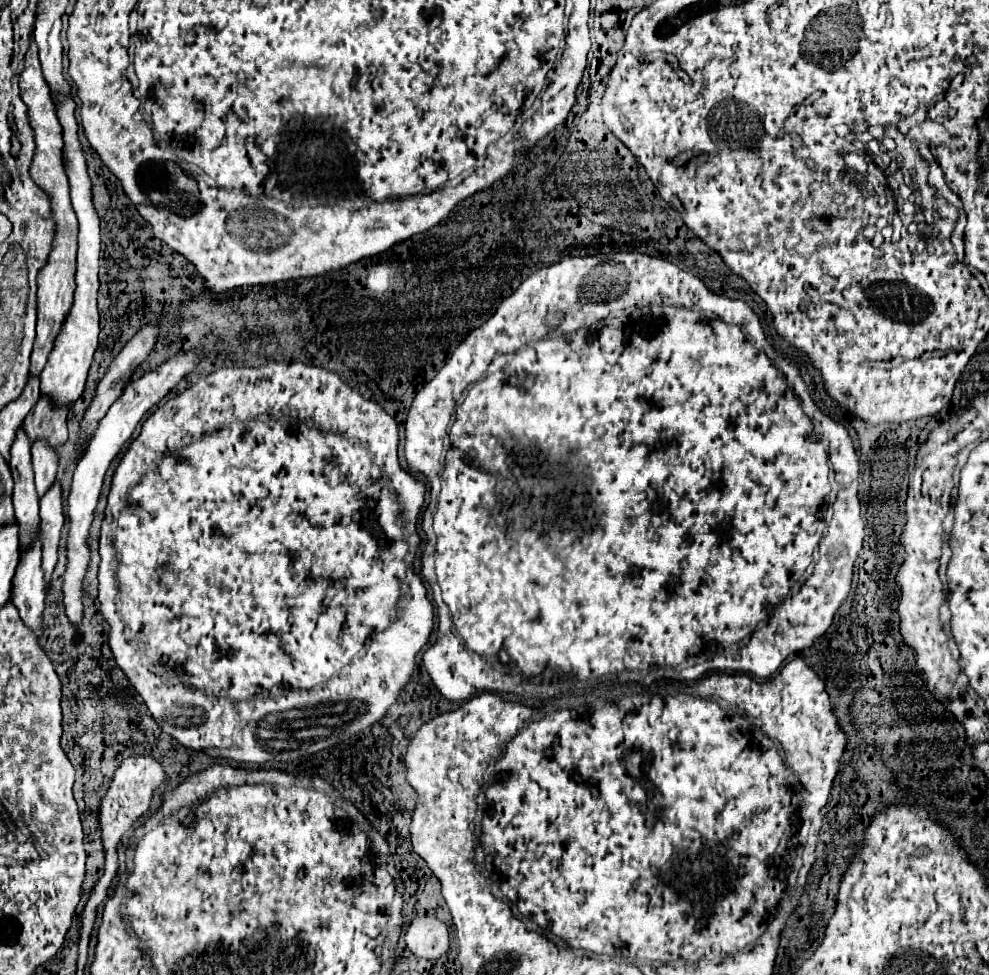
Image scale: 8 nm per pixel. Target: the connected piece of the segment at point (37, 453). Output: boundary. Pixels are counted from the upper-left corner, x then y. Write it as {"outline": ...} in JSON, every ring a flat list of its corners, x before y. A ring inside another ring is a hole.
{"outline":[[32,445,32,465,36,475,36,491,38,495,44,495,48,487,56,481,58,451,48,449,46,445]]}

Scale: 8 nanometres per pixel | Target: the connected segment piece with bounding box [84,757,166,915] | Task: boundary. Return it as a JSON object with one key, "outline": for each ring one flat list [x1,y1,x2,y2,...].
{"outline":[[128,757,122,761,122,765,116,769,114,773,114,781,102,801,102,809,100,809,100,825,102,825,102,841,104,841,104,849,106,849,106,869,104,875,100,877,100,881,94,885,92,889,92,897,88,901,88,905,94,905,94,913,84,913,84,915,96,915,98,905,106,899,108,895,108,887,112,883,112,879,118,873,118,843,122,841,124,833,150,811,152,805,152,795,156,787,162,787,166,783,166,775,164,769,160,767,158,761,154,761,152,757]]}

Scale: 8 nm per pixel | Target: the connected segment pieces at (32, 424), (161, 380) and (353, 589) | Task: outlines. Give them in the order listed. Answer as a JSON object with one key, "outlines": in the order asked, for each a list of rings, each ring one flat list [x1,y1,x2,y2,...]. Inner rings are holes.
{"outlines":[[[40,397,38,403,32,407,32,413,24,419,24,429,30,437,30,441,36,441,38,437,48,439,50,445,58,447,68,439,66,431,66,417,68,417,70,405,64,409,56,409,50,403,50,397]],[[180,351,178,355,174,355,172,359,168,359,164,365,160,365,156,371,146,373,144,377,136,379,134,383,130,383,122,397,108,409,108,413,100,419,100,425,84,453,84,457,80,459,76,471,74,471,74,479,72,479,72,489,68,495,68,519,70,519,70,533,68,533,68,565,66,565,66,573,64,573,64,603,66,603,66,615,70,619,72,625,78,625,82,621,82,577,86,573,88,561,90,561,90,553,86,547,86,537,88,537,88,529,94,517,94,509,98,503,98,495,102,489,102,481,104,481,104,473,110,465,110,461,122,451,122,447,128,443,128,439,132,437,136,425,140,423,140,419,144,417,146,411,150,411,172,387,176,387,180,383,180,379,190,373,194,369,194,365,200,361,200,351]],[[268,363,262,367,232,367,232,369,224,367,224,369,218,369,216,373,198,379,198,383,190,385,184,393,176,395,168,403,160,405,146,419,142,433,138,435,136,441,132,441,130,449,122,457,122,461,114,473,114,479,112,479,112,489,108,493,106,519,102,523,102,535,100,535,102,561,100,561,100,571,98,571,98,581,100,581,98,599,100,599,100,611,106,617,106,621,110,623,110,647,114,651,116,663,118,663,118,667,124,669,130,683,140,693,140,697,144,699,144,703,148,705,150,713,154,715,156,723,160,725,160,729,164,733,178,739,184,747,202,751,213,758,262,765,268,761,272,761,272,763,274,761,296,761,304,755,334,747,336,743,352,737,354,733,360,733,362,729,374,725,376,721,380,721,386,715,386,709,398,699,400,689,410,681,412,671,414,671,414,657,428,643,432,623,434,623,434,609,432,609,430,601,426,599,426,589,424,589,420,577,412,575,412,573,406,575,406,564,409,567,413,566,416,552,421,543,417,531,417,521,425,501,426,486,414,475,408,475,406,471,400,469,396,447,398,447,398,425,380,405,376,405,376,403,364,399,362,395,358,395,356,391,352,391,344,381,340,381,340,377,336,373,332,373,328,369,320,369,320,367,310,367,304,363]]]}

